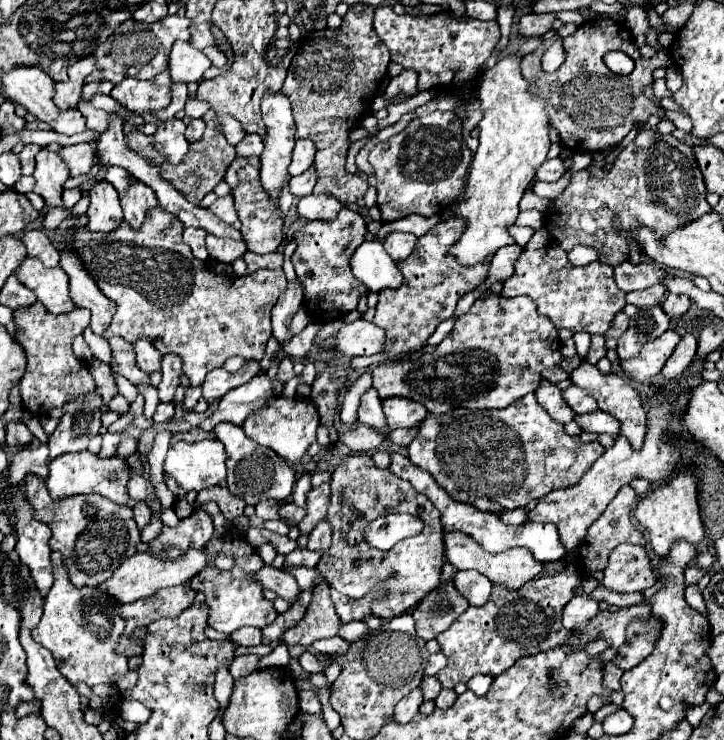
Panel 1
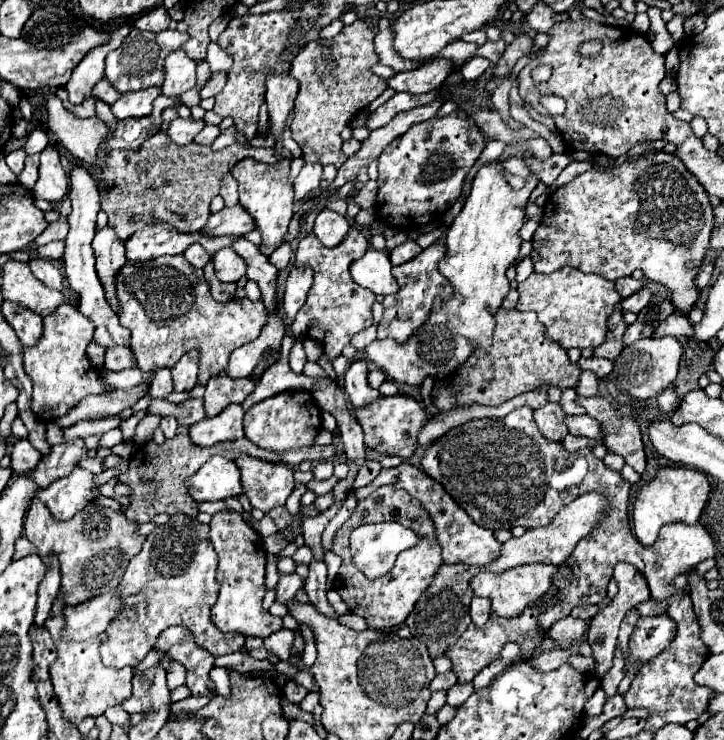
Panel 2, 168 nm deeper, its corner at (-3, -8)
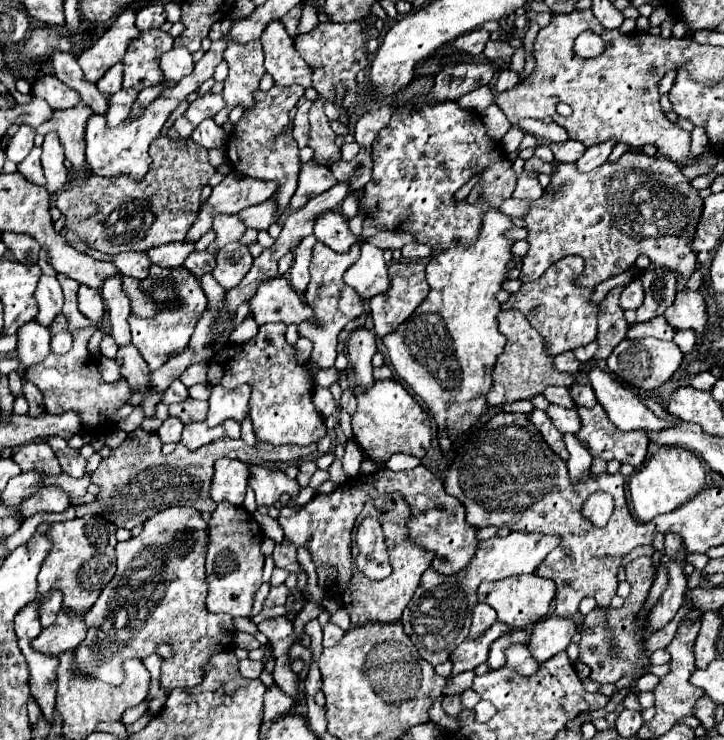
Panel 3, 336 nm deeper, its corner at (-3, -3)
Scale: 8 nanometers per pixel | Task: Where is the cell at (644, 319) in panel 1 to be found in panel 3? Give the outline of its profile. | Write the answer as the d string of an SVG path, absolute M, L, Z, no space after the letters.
M647 269L639 275L639 279L645 287L645 299L637 309L637 323L643 323L663 315L665 309L675 301L677 275L667 269Z

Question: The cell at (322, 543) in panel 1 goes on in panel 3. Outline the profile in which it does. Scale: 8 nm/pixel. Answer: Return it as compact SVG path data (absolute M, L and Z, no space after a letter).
M329 619L329 623L323 627L323 647L333 647L333 645L337 645L337 641L343 637L343 633L345 633L345 631Z

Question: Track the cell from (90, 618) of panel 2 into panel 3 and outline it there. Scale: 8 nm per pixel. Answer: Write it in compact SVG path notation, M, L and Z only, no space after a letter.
M61 609L57 621L43 629L39 639L33 639L33 647L41 653L61 655L65 651L73 651L87 635L85 615L75 615L75 611Z

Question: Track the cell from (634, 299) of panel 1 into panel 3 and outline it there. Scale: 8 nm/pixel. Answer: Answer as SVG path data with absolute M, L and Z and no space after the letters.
M635 277L621 293L621 301L619 305L623 309L637 309L643 303L643 285L639 281L639 277Z

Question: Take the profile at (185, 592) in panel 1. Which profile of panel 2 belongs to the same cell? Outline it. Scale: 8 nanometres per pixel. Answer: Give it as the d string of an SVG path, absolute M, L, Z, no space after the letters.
M173 514L167 524L157 526L147 536L143 550L131 558L127 572L117 586L123 598L123 610L115 620L111 620L105 630L107 638L101 644L103 664L111 668L135 668L155 646L159 634L175 624L189 628L199 648L213 656L239 652L243 648L245 636L241 632L221 632L211 622L211 604L217 600L219 592L215 580L217 554L209 542L209 526L195 524L195 532L199 542L195 546L195 556L191 556L191 518L185 514Z

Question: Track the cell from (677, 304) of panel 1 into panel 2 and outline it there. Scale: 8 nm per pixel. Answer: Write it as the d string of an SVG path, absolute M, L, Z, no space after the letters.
M671 314L667 320L663 320L655 332L653 338L663 338L663 336L675 336L675 338L691 338L693 336L693 324L689 322L687 316Z

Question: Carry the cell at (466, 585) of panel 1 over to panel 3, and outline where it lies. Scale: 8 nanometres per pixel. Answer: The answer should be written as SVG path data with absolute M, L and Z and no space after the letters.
M477 603L475 609L473 609L473 623L471 623L469 637L471 639L477 639L479 635L483 635L483 631L487 627L491 627L495 623L495 619L497 619L497 615L495 615L493 607L489 607L485 603Z

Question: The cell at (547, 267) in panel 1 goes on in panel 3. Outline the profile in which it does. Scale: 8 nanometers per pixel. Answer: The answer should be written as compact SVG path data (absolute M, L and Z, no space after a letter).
M563 257L553 263L543 277L533 283L523 283L517 293L513 293L507 301L509 307L519 309L529 323L539 331L545 339L545 347L551 355L559 355L581 345L587 345L597 339L597 305L591 301L593 287L579 287L575 279L583 275L583 259L579 257Z

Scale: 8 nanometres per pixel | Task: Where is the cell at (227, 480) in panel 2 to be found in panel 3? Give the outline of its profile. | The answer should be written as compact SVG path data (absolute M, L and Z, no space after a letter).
M219 459L215 463L215 475L211 483L211 499L215 503L229 501L233 505L243 505L247 491L249 469L237 459Z

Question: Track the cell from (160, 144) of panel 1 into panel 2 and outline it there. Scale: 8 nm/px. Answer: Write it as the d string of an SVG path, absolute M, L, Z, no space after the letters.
M177 118L177 120L171 122L167 134L171 136L171 140L175 144L185 146L185 144L191 144L193 142L193 138L203 130L203 126L205 126L203 120L193 120L193 118L183 120L183 118Z

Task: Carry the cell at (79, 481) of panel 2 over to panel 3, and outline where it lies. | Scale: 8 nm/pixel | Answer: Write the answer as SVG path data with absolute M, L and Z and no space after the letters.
M43 487L35 495L27 497L21 503L23 517L31 517L39 511L53 511L63 513L71 505L71 495L61 487Z

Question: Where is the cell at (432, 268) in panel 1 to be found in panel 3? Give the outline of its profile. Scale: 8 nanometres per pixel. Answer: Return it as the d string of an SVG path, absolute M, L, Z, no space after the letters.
M395 261L389 265L389 279L391 279L389 291L375 295L369 303L373 325L375 325L375 335L379 339L395 331L419 307L419 303L423 303L423 299L429 293L429 283L425 281L425 261Z

